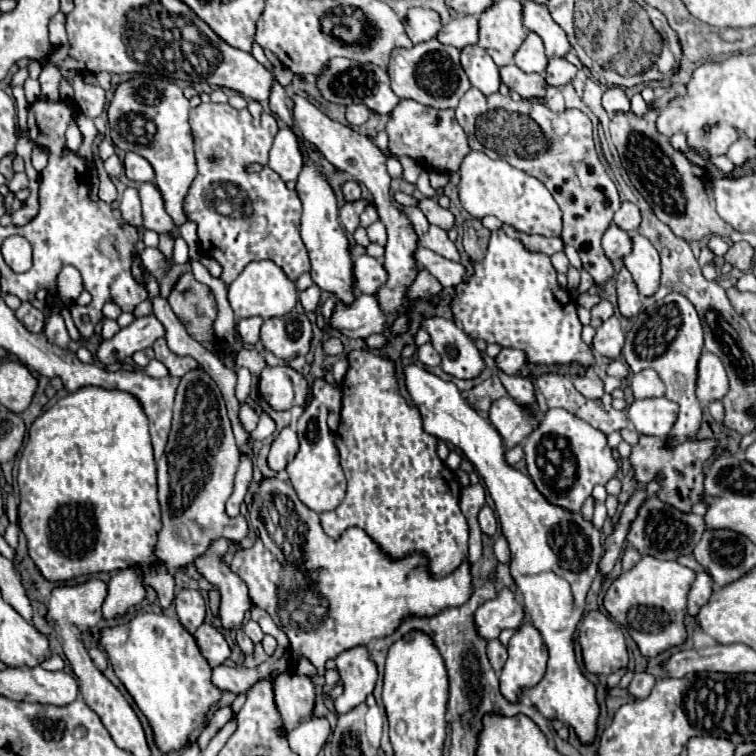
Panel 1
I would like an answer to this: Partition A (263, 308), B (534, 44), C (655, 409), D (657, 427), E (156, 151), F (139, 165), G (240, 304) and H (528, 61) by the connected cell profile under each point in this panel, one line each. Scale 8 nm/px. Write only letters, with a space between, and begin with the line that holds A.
A G
B H
C D
E
F

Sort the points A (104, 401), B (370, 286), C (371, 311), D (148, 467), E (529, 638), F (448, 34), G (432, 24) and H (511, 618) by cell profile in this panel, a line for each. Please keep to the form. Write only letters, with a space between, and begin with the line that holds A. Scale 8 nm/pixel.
A D
B
C
E
F
G
H

